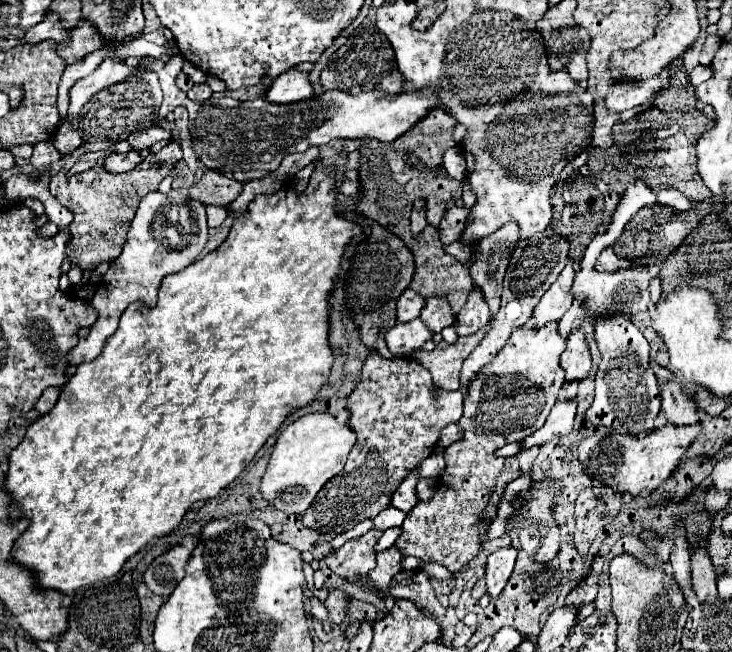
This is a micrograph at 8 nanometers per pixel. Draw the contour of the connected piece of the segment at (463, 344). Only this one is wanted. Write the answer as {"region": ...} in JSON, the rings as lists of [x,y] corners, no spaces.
{"region":[[[490,322],[484,328],[480,328],[476,334],[472,334],[468,338],[458,338],[454,344],[448,344],[448,342],[436,344],[436,348],[432,352],[416,350],[414,360],[418,360],[432,374],[432,380],[438,388],[458,390],[462,362],[482,342],[488,328],[490,328]]]}

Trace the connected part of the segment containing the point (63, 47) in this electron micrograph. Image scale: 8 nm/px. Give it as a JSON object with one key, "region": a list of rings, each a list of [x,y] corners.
{"region":[[[80,22],[68,34],[70,34],[70,40],[68,42],[56,44],[56,52],[68,64],[82,60],[86,54],[98,50],[104,44],[104,42],[100,42],[100,36],[96,34],[96,30],[92,30],[92,26],[88,26],[88,22]]]}

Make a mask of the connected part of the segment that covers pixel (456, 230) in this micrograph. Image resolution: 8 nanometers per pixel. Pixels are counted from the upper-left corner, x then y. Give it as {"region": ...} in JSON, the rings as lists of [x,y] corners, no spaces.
{"region":[[[452,208],[440,222],[438,230],[440,230],[440,240],[442,244],[452,244],[458,240],[460,236],[460,230],[464,226],[464,220],[466,216],[470,214],[468,208]]]}

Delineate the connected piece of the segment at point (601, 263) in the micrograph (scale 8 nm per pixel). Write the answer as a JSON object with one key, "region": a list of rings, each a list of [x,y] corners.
{"region":[[[606,248],[606,250],[598,256],[596,270],[600,270],[600,272],[616,272],[616,270],[622,268],[620,264],[626,264],[624,268],[634,268],[634,264],[632,264],[630,260],[620,260],[616,254],[612,254],[610,248]]]}

